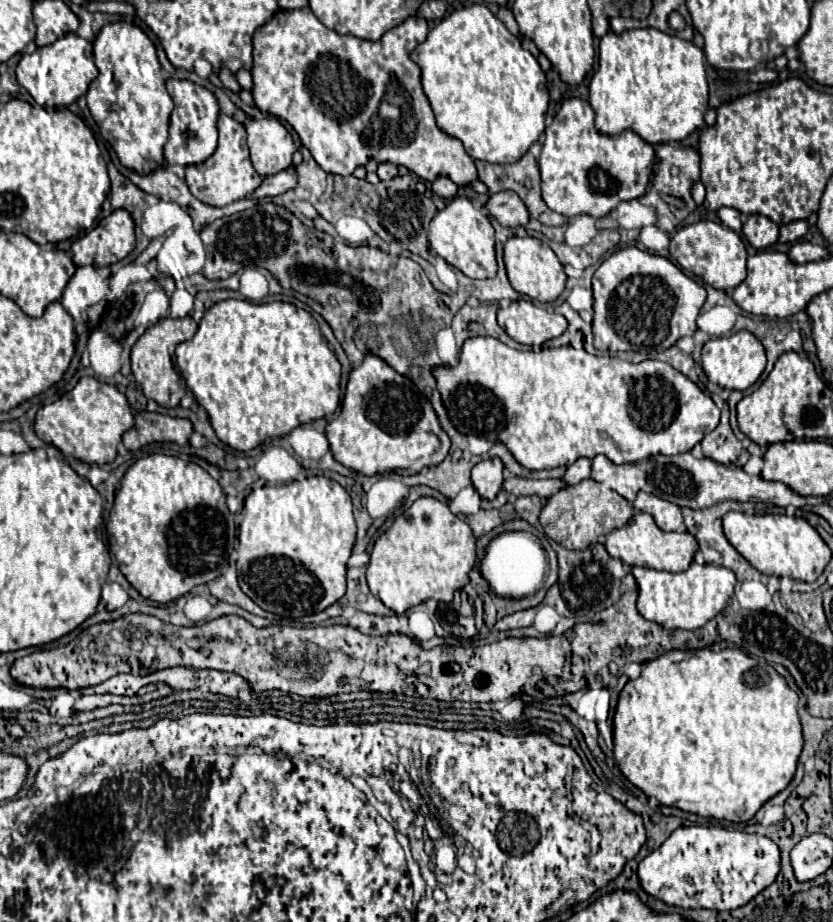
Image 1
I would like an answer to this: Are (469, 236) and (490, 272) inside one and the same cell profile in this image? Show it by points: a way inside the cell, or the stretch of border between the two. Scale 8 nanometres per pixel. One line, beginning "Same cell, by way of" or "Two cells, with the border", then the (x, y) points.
Same cell, by way of (477, 249), (490, 271)

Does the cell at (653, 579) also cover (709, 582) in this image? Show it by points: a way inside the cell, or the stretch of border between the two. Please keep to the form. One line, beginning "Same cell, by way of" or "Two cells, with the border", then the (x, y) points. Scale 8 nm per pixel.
Same cell, by way of (658, 584), (664, 610), (693, 620), (708, 597)

